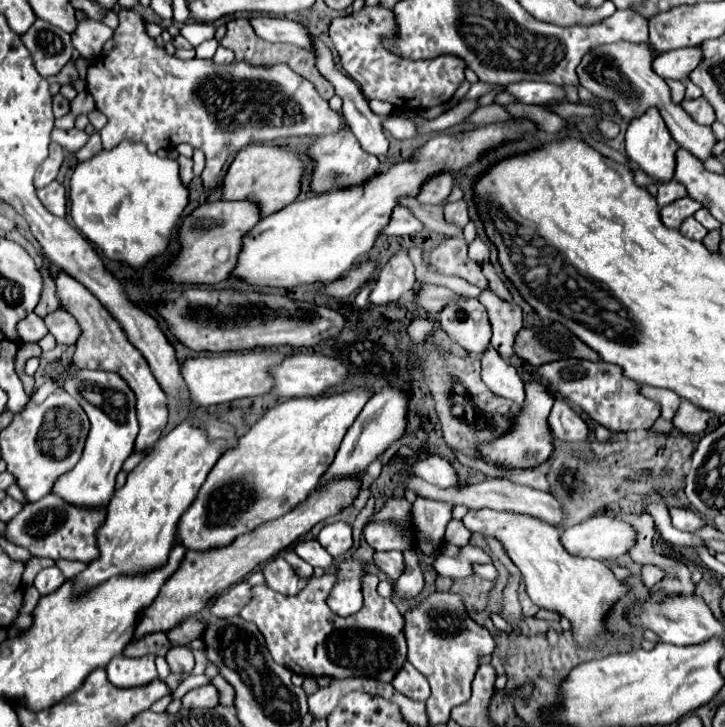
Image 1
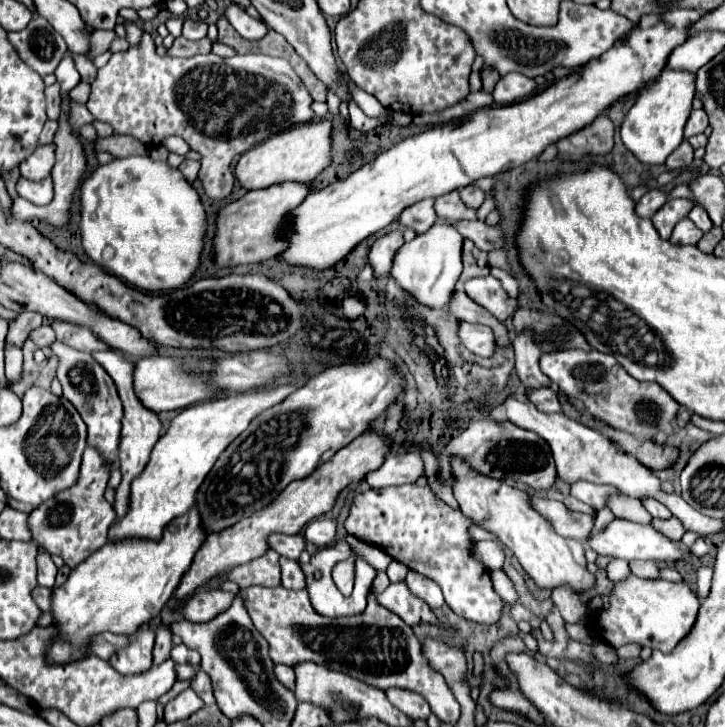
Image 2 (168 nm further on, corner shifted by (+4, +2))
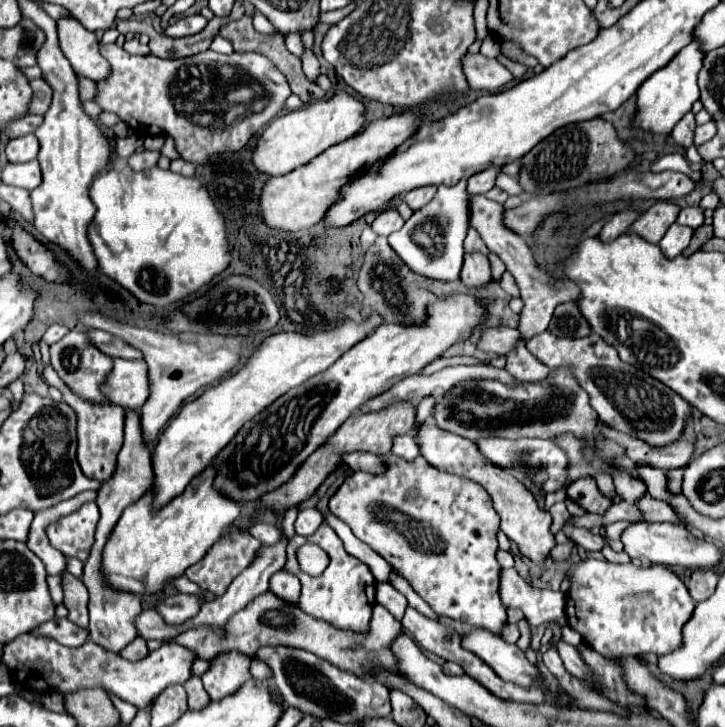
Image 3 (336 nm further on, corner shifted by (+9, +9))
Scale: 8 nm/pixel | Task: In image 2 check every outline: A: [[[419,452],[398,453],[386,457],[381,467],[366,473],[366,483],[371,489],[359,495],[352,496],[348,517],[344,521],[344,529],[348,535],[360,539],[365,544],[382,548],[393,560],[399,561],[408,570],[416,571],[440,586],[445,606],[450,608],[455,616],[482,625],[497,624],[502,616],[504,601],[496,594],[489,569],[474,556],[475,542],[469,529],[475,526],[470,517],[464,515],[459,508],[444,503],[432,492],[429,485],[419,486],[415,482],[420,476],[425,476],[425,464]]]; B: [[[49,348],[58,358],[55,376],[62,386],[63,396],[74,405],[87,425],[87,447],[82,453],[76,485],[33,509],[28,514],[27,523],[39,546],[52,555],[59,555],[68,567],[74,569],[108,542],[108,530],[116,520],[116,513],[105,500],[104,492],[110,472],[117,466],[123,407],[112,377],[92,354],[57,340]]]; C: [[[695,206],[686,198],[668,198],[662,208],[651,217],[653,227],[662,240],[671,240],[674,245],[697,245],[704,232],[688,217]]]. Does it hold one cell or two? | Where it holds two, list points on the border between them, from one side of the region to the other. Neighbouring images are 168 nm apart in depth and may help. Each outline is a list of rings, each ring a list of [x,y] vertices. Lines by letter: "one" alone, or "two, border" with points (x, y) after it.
A: two, border (415, 482), (393, 485), (371, 488)
B: two, border (87, 446), (91, 445), (94, 447), (106, 462), (115, 463)
C: two, border (687, 216), (671, 230), (670, 239)

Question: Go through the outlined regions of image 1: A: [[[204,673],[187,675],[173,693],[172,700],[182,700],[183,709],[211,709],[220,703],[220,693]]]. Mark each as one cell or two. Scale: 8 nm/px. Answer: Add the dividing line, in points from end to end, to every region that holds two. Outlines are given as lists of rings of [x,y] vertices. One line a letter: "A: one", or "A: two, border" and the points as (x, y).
A: two, border (210, 684), (205, 683), (191, 688), (181, 699)

